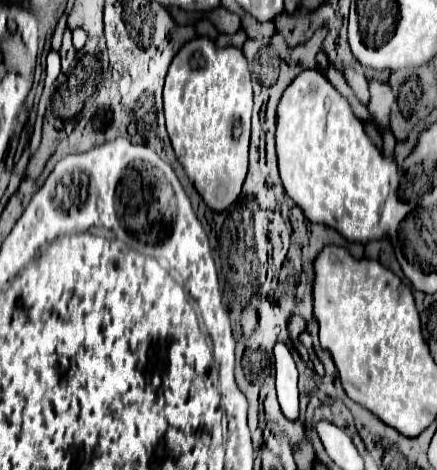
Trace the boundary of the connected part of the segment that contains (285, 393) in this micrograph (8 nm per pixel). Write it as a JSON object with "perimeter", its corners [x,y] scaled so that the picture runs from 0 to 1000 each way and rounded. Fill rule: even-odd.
{"perimeter":[[[652,730],[629,734],[629,794],[634,794],[634,840],[648,883],[661,896],[684,887],[684,823],[680,823],[680,781]]]}

